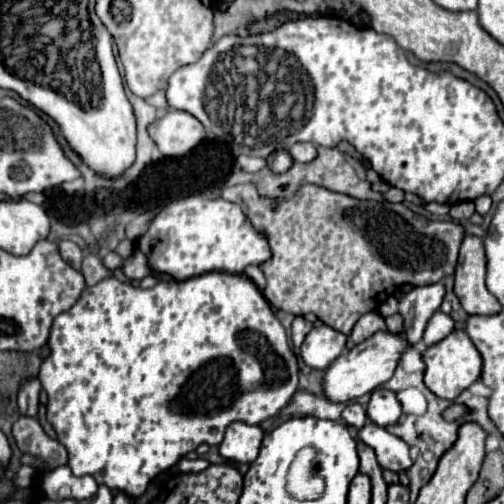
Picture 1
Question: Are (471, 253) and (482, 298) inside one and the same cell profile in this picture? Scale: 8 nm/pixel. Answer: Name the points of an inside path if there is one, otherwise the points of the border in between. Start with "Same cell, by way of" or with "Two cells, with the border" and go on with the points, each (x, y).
Same cell, by way of (480, 276)

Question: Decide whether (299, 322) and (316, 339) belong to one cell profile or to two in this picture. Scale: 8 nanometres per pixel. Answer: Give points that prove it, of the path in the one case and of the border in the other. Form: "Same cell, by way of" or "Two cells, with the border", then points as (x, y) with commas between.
Two cells, with the border (297, 350), (302, 346), (302, 343), (304, 342), (306, 335), (308, 335), (308, 333), (313, 329), (313, 326)

